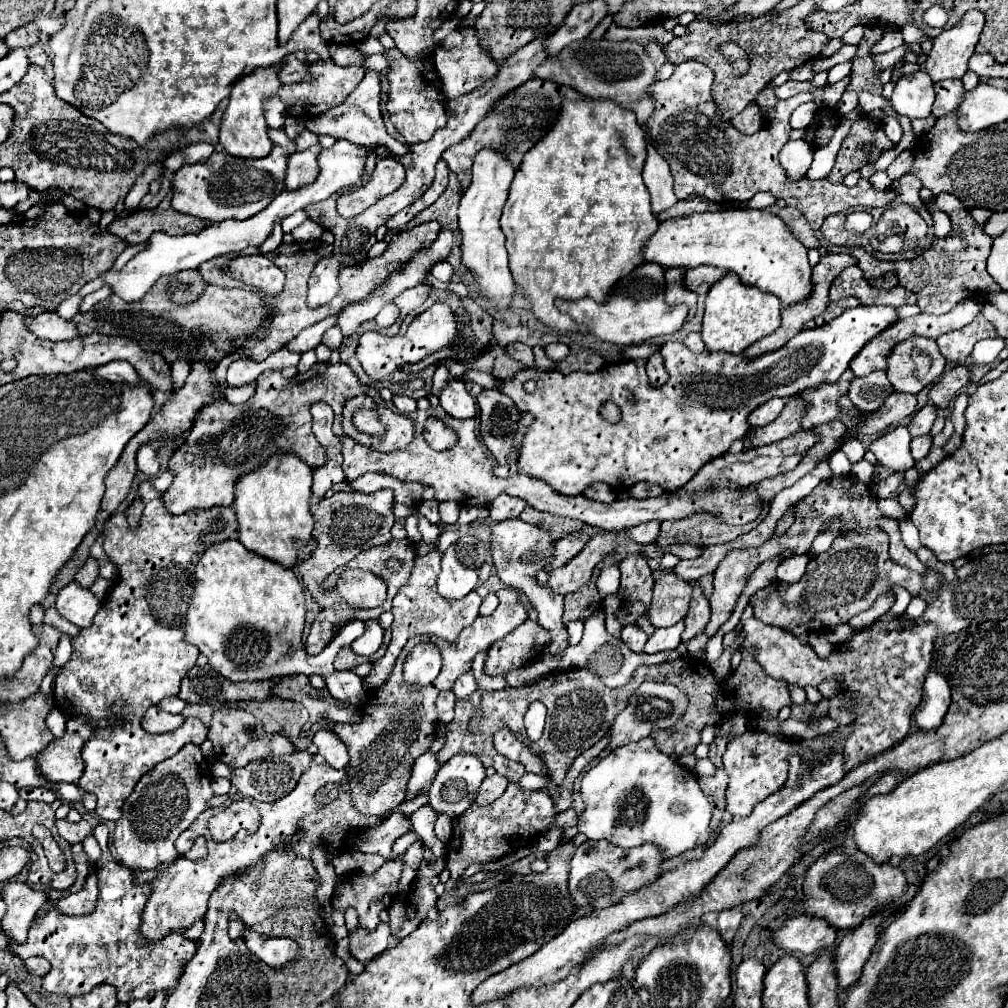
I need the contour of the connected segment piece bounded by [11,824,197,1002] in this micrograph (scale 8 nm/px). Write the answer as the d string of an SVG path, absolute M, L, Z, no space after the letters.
M99 824L93 830L93 836L101 848L101 858L97 860L97 908L87 916L65 916L57 908L57 901L48 899L31 926L29 942L13 942L11 950L19 958L47 958L51 962L51 970L43 978L43 988L67 998L87 994L97 984L115 986L119 1002L145 998L149 992L163 988L173 990L187 960L193 958L197 942L185 940L183 934L169 934L159 942L147 942L139 934L141 912L145 898L149 896L149 886L133 884L133 872L127 872L125 866L119 866L119 862L111 856L108 848L109 828L105 824Z

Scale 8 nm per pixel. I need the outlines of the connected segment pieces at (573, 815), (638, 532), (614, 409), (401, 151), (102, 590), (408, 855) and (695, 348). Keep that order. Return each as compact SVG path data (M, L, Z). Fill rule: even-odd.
M569 808L569 810L565 810L565 812L561 812L561 814L557 814L555 816L555 822L551 824L551 828L559 828L559 830L565 830L565 828L569 828L569 826L577 826L577 812L573 810L573 808Z
M645 522L643 526L637 526L637 528L631 528L627 530L627 536L635 542L655 542L657 534L659 534L659 522Z
M605 402L599 410L599 414L607 420L607 422L619 422L621 420L621 412L619 412L619 406L615 406L613 402Z
M367 70L363 82L347 96L347 100L331 110L327 110L325 114L313 116L311 120L307 120L307 128L313 134L329 134L335 140L347 140L351 144L357 146L387 146L390 151L396 156L403 156L407 153L408 145L406 146L396 141L387 132L385 132L385 124L381 118L381 110L379 110L379 74L375 70Z
M97 578L95 580L95 584L91 586L91 592L97 596L97 598L105 598L107 596L107 592L109 592L109 588L113 586L113 582L111 580L105 580L105 578Z
M417 840L417 842L413 842L413 844L409 846L409 850L405 852L405 864L411 866L413 870L417 870L419 864L421 864L421 860L423 860L423 844Z
M691 332L691 334L683 340L683 344L685 344L691 352L703 352L703 350L705 350L705 342L701 340L701 334L699 334L699 332Z

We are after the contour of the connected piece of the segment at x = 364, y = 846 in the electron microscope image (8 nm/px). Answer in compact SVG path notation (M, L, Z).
M397 812L397 814L391 814L387 820L383 820L383 824L375 826L375 828L369 828L369 830L363 830L359 832L353 840L351 840L351 846L359 852L369 852L369 854L381 854L385 858L393 858L391 856L391 846L393 842L407 834L411 830L411 822L409 822L409 816L403 814L403 812Z

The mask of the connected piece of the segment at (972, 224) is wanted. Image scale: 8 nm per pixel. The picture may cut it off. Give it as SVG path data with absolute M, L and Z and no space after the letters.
M941 192L935 204L941 206L941 210L947 210L949 218L953 220L953 230L947 238L937 240L937 246L931 248L931 256L929 252L923 252L919 258L913 260L887 262L887 260L877 260L873 254L869 254L869 266L859 266L859 268L863 270L865 280L885 276L887 272L897 272L899 284L917 294L917 306L921 308L921 312L945 314L951 308L955 308L955 304L959 304L961 300L973 298L977 292L981 292L981 288L993 288L993 290L1001 288L995 286L993 278L985 270L985 262L991 252L991 238L983 232L983 224L977 224L953 194Z

